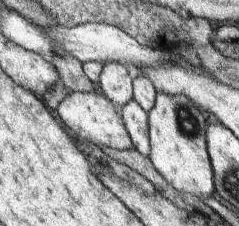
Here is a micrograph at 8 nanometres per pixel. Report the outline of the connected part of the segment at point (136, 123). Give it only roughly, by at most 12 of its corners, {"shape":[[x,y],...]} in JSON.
{"shape":[[134,98],[119,110],[135,149],[149,156],[148,113]]}

